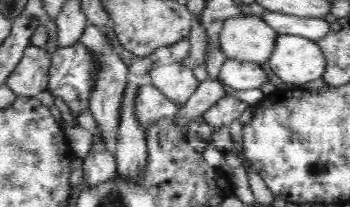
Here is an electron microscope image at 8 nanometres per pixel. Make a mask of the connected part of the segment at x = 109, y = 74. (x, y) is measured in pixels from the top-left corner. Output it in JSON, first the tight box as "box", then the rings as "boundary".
{"box":[80,24,129,147],"boundary":[[[88,24],[85,27],[80,44],[86,48],[88,54],[94,58],[94,73],[92,74],[92,88],[88,96],[89,110],[93,113],[97,121],[96,130],[102,136],[105,144],[109,147],[115,147],[115,130],[119,124],[119,108],[121,94],[125,92],[125,86],[129,82],[127,65],[122,58],[115,52],[112,46],[112,40],[107,38],[104,28],[98,25]]]}

